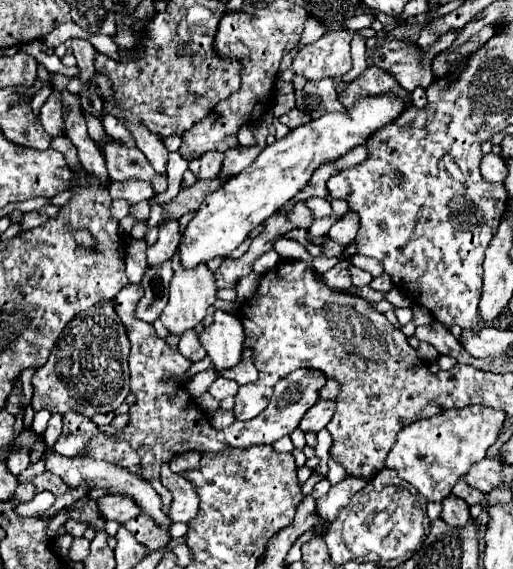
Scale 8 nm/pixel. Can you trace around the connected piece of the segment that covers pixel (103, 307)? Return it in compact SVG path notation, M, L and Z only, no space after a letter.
M98 302L96 306L84 310L70 320L48 362L32 376L32 408L46 408L52 414L78 412L88 418L116 410L130 392L128 352L130 340L120 316L114 310L114 302Z

